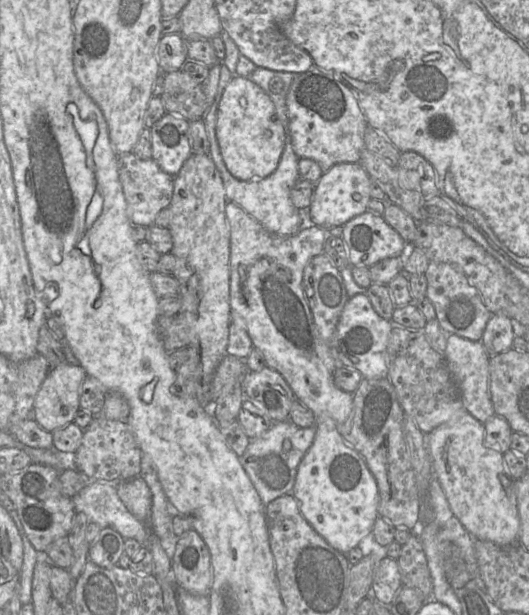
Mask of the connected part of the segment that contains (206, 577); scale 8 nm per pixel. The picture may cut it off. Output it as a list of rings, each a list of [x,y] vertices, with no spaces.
[[[193,529],[177,538],[171,560],[176,586],[196,595],[209,595],[212,582],[210,552]]]

